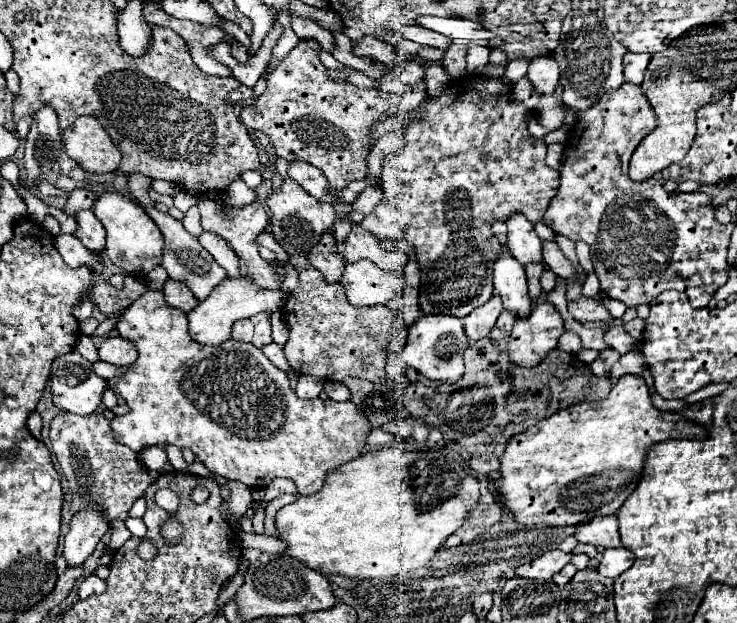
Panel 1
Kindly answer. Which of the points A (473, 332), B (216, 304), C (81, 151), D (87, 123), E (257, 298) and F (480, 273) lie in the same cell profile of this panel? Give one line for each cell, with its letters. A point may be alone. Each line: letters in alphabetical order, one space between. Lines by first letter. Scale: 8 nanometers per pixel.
A
B E
C D
F

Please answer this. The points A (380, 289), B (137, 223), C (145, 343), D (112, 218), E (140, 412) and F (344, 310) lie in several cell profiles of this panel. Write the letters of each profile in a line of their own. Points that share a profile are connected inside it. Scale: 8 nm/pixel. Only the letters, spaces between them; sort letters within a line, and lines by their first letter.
A
B D
C E
F

